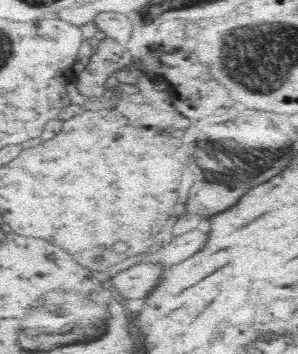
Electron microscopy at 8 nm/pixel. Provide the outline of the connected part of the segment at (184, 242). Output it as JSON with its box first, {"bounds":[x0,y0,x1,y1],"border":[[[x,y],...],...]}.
{"bounds":[148,229,204,265],"border":[[[198,229],[198,231],[190,231],[190,233],[184,233],[180,237],[174,237],[174,241],[166,247],[162,247],[160,251],[152,253],[148,259],[150,263],[162,263],[162,265],[174,265],[178,261],[182,261],[184,257],[190,257],[194,255],[196,251],[202,249],[204,245],[204,233]]]}

